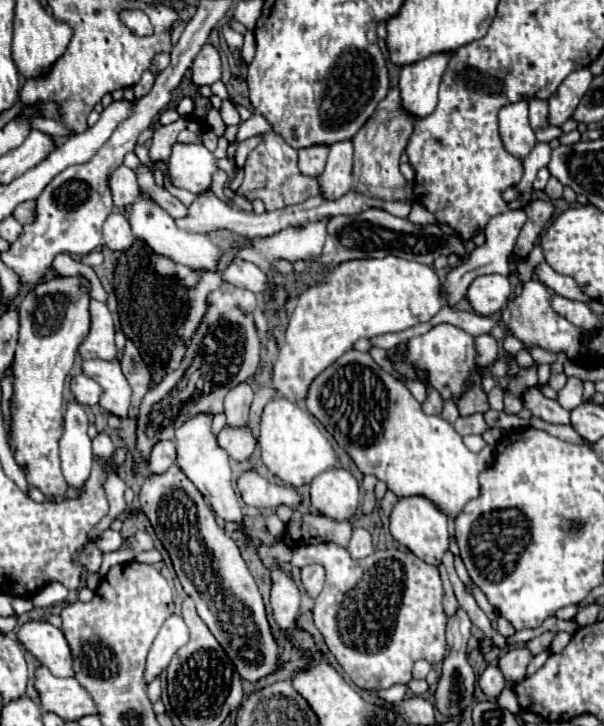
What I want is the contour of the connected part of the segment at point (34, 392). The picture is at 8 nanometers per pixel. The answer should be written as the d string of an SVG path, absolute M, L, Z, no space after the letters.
M54 275L54 279L44 279L34 285L22 299L20 313L20 337L14 357L14 397L12 397L12 435L10 445L14 447L14 459L24 469L30 485L38 487L48 499L62 497L68 491L64 475L60 471L58 459L58 439L62 435L62 417L64 417L64 381L68 371L74 365L78 347L84 343L90 331L90 287L82 285L84 277L64 277Z

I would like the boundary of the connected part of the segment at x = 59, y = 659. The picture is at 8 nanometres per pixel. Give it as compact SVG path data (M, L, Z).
M48 621L26 623L18 631L18 639L56 677L74 677L74 657L62 629L56 629Z

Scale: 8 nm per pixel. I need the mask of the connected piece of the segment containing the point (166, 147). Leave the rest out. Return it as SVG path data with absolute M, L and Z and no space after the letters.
M180 116L180 119L176 123L170 123L170 125L164 125L160 127L158 131L154 131L154 137L152 137L152 147L150 147L150 159L156 163L156 161L164 161L168 165L168 157L170 157L170 151L172 151L172 145L176 143L176 137L178 137L180 131L186 127L186 123L189 123L188 116Z

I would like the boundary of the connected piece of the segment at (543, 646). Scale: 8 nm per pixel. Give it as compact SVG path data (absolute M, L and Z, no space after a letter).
M546 631L546 633L542 633L540 637L528 641L526 647L528 647L534 655L538 655L538 653L542 653L542 651L548 651L548 649L550 649L550 643L552 643L552 639L554 639L554 635L556 635L556 633Z

